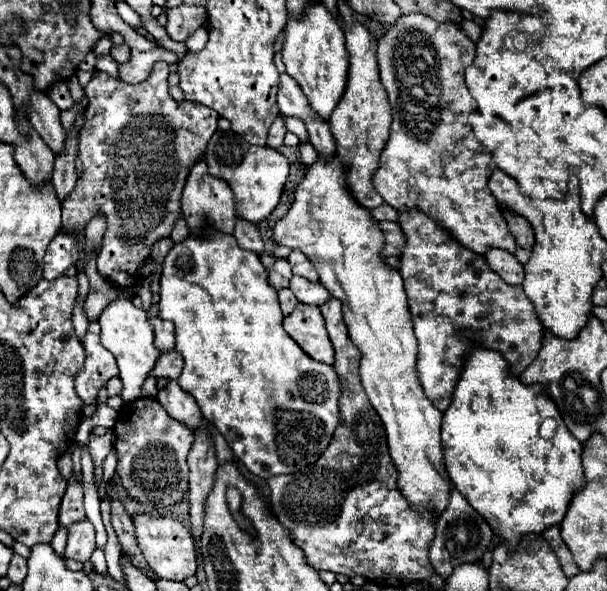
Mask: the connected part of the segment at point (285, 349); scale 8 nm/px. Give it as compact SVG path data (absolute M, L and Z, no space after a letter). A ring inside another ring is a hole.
M207 228L205 234L189 234L183 242L179 244L173 244L173 248L169 250L169 254L165 256L163 260L163 272L161 272L161 266L153 260L145 260L139 268L139 276L141 278L147 278L149 282L157 282L159 276L159 316L165 318L165 320L171 320L175 324L175 332L177 332L177 342L175 342L175 350L183 356L185 360L185 366L183 366L183 372L181 376L177 378L179 386L183 390L187 390L189 394L195 396L203 416L225 436L225 440L229 442L233 454L245 464L245 468L249 472L253 472L255 476L267 480L271 476L277 476L277 474L293 474L293 472L299 472L303 470L305 466L313 464L323 452L325 448L329 446L331 438L333 438L333 432L339 424L339 394L341 394L341 384L339 384L339 378L337 378L337 372L335 372L335 366L331 364L323 364L323 362L317 362L313 358L309 358L309 354L305 354L301 350L301 346L283 330L281 326L281 320L283 320L283 312L279 310L279 302L277 302L277 290L269 284L269 276L267 276L267 270L263 268L259 256L251 250L245 250L237 244L235 236L233 234L225 234L221 230L215 230L215 228Z

